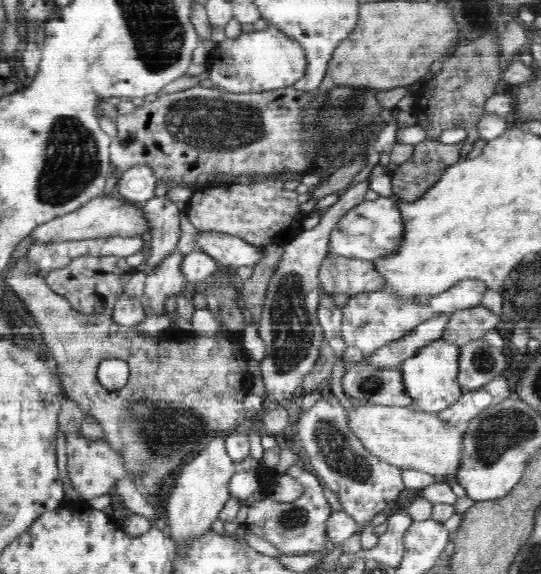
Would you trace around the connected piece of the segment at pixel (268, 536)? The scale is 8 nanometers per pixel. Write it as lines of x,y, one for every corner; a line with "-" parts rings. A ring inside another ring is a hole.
263,460
256,462
255,470
259,475
261,494
247,506
249,512
245,523
248,524
248,528
283,556
321,556
323,552
332,548
327,529
332,509
331,504
327,502
322,480
314,472
304,470
296,464
287,466
279,474
274,467
268,468
-
283,476
298,479
308,489
305,496
294,502
280,502
272,498
272,488

